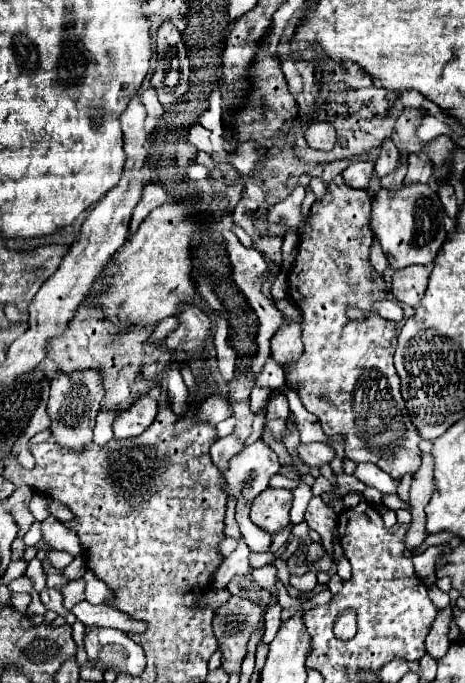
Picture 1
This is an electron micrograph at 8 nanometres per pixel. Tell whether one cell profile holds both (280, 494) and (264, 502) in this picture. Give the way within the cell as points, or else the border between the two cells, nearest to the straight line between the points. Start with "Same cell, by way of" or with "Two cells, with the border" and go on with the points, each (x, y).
Same cell, by way of (271, 494)

